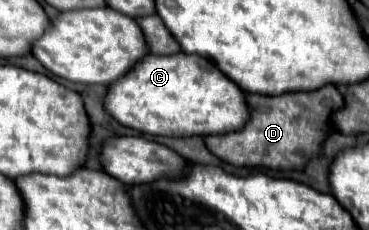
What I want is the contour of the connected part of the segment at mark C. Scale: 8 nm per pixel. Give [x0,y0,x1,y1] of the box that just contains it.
[106,54,248,136]

